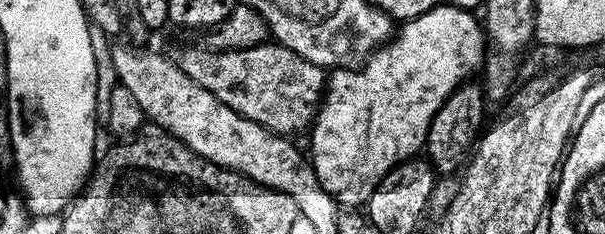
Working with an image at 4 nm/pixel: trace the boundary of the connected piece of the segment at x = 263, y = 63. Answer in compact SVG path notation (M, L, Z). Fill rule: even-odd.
M279 44L245 50L210 50L200 46L188 46L174 54L176 66L194 84L206 88L219 102L274 134L296 136L292 134L311 127L326 90L326 74L321 67Z

